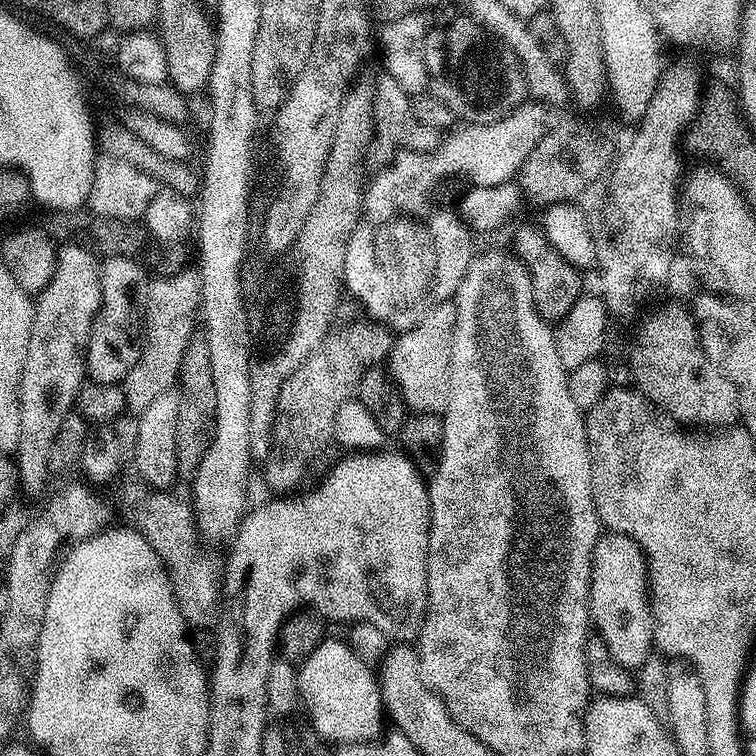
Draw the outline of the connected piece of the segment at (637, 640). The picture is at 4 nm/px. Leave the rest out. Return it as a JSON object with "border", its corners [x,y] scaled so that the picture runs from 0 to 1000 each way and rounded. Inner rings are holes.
{"border":[[[800,702],[783,729],[778,812],[787,835],[802,849],[802,860],[824,884],[845,886],[865,862],[862,795],[857,771],[857,738],[821,704]]]}

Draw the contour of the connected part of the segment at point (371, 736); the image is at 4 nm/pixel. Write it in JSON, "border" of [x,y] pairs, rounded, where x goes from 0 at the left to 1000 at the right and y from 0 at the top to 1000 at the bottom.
{"border":[[[431,844],[396,880],[394,893],[397,897],[396,925],[399,927],[399,937],[407,940],[406,951],[417,968],[431,981],[440,985],[451,984],[479,984],[484,979],[496,979],[504,972],[503,962],[511,958],[511,943],[508,930],[503,922],[503,906],[493,885],[483,878],[480,873],[471,869],[470,862],[460,856],[454,845],[439,847]]]}

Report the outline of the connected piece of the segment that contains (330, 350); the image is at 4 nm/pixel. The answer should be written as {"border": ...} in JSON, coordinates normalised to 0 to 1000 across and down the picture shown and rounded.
{"border":[[[485,422],[440,427],[427,452],[409,468],[405,479],[399,479],[378,505],[373,505],[373,516],[368,516],[365,557],[360,565],[360,593],[347,614],[349,635],[365,649],[361,652],[381,653],[398,644],[396,640],[407,624],[407,612],[433,587],[440,586],[447,537],[472,517],[485,487],[507,483],[515,475],[520,454],[521,444],[515,435]]]}

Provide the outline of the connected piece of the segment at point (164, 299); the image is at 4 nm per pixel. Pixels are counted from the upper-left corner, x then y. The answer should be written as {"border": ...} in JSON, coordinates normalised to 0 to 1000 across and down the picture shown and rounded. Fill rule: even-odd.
{"border":[[[249,352],[228,365],[212,365],[197,374],[190,389],[188,419],[188,459],[177,484],[163,500],[164,537],[171,546],[184,548],[204,533],[209,521],[224,517],[234,507],[241,468],[255,448],[254,433],[261,433],[265,411],[265,362]]]}

